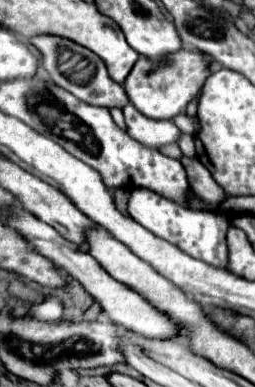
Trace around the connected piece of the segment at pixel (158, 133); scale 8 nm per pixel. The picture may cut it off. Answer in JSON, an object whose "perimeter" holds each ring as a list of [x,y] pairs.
{"perimeter":[[[131,103],[125,105],[123,115],[125,115],[125,123],[127,123],[127,133],[135,141],[141,141],[141,145],[145,145],[145,147],[159,149],[163,145],[177,143],[177,139],[181,137],[181,129],[173,121],[147,119]]]}

